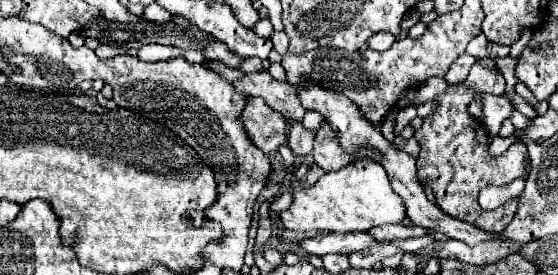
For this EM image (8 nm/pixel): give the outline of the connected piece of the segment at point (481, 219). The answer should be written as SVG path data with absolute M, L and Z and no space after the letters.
M475 63L467 81L461 85L455 85L447 93L437 97L437 111L427 115L423 119L423 125L415 131L417 141L421 145L421 153L417 157L417 181L423 187L431 187L437 205L451 217L467 221L471 225L477 225L485 231L503 231L511 219L513 211L507 217L501 217L501 209L495 211L483 211L477 203L477 195L487 185L505 185L511 179L525 177L525 165L527 165L527 145L521 141L515 141L507 153L503 153L499 159L493 159L489 155L489 133L483 129L483 123L467 113L467 105L473 99L471 93L489 93L502 95L505 92L505 79L503 75L485 69L483 65Z

